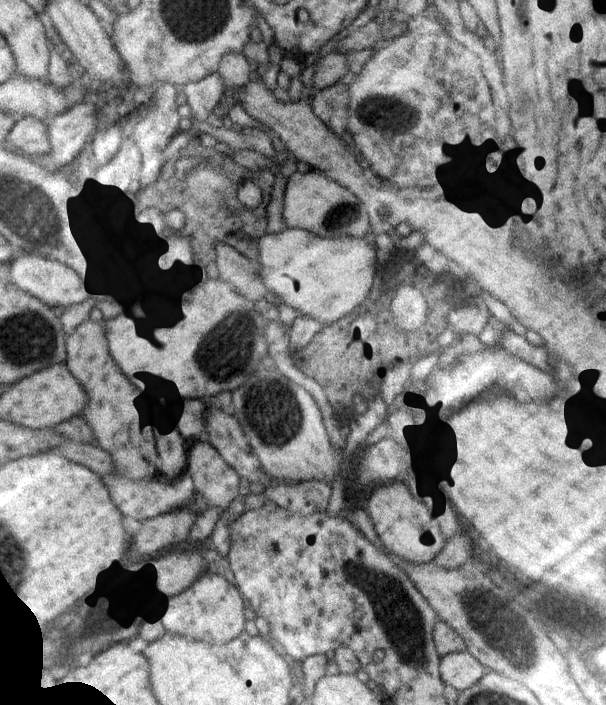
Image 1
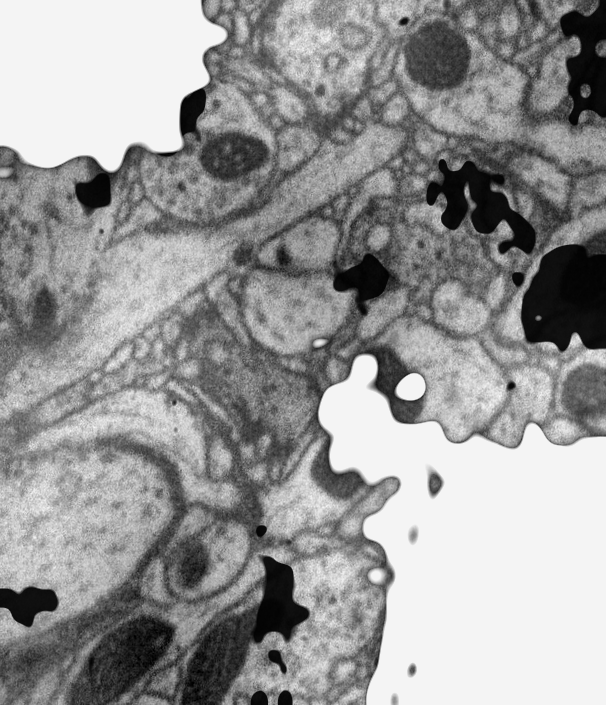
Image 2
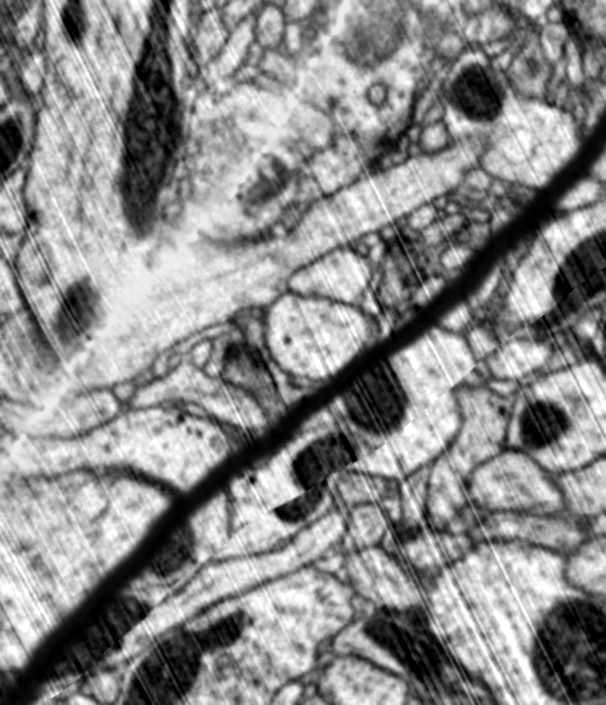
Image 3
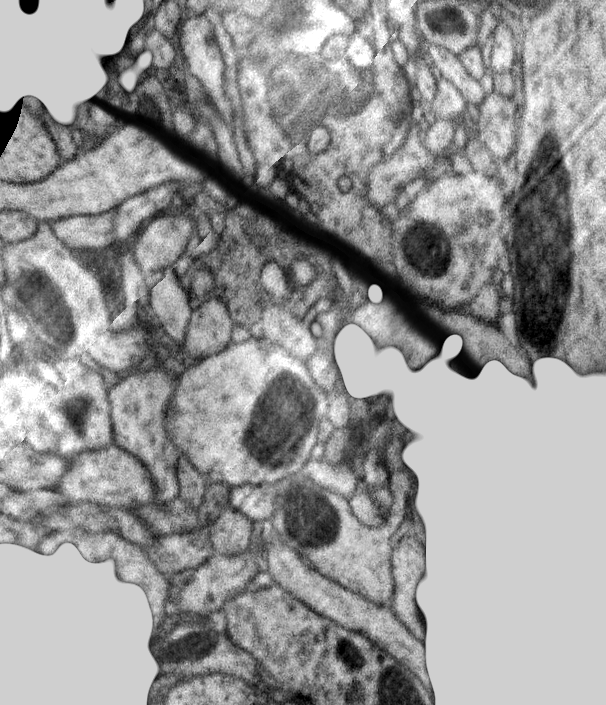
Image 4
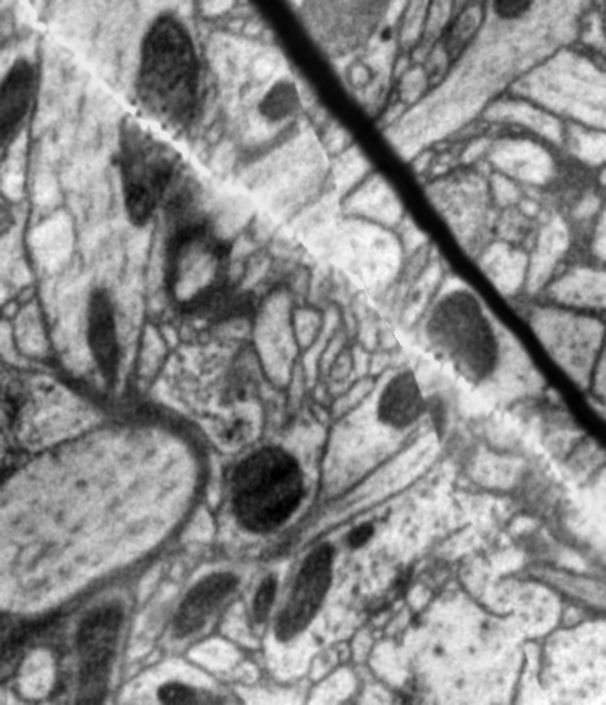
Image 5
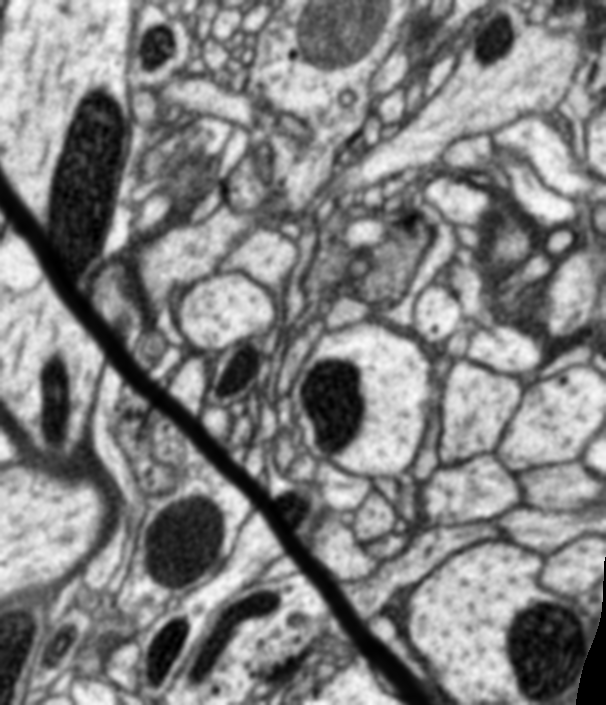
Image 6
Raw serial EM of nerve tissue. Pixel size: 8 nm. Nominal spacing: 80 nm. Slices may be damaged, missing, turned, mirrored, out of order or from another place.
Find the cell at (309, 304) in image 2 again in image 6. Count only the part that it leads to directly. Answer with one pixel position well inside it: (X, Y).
(216, 312)

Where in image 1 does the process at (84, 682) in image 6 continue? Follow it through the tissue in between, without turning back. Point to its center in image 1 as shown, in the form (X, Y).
(461, 671)

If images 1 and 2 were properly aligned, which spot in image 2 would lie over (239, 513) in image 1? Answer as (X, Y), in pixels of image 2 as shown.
(379, 558)

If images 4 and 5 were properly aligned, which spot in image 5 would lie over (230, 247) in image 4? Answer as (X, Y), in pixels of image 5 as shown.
(483, 201)

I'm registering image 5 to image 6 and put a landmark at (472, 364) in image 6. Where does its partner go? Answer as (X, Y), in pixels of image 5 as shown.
(548, 307)

